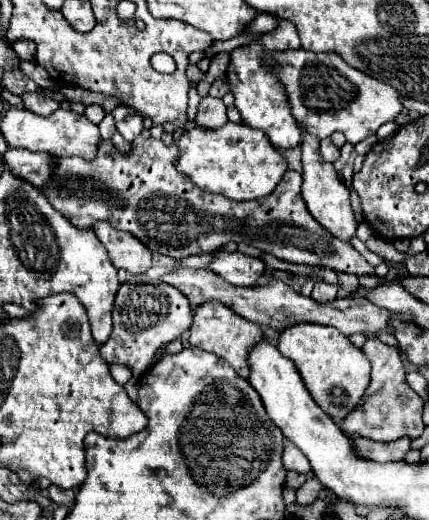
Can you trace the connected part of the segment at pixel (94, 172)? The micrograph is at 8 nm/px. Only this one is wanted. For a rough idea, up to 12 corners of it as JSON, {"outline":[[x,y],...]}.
{"outline":[[101,141],[43,187],[185,259],[231,241],[289,263],[375,269],[309,213],[297,171],[253,203],[197,191],[177,145]]}

